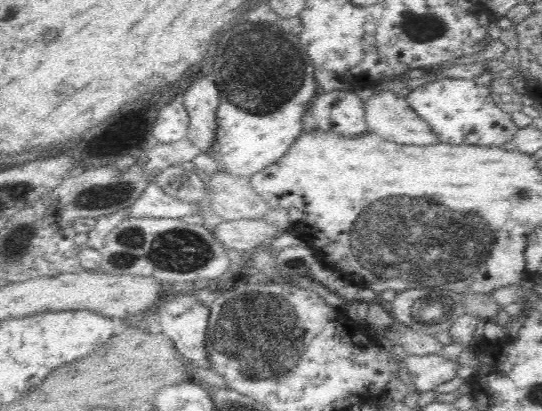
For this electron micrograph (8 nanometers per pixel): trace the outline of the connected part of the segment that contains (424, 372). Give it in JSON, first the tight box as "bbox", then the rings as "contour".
{"bbox":[404,353,459,392],"contour":[[[439,353],[425,356],[407,355],[404,361],[412,389],[418,392],[434,390],[439,384],[453,380],[459,372],[457,361],[451,361]]]}

